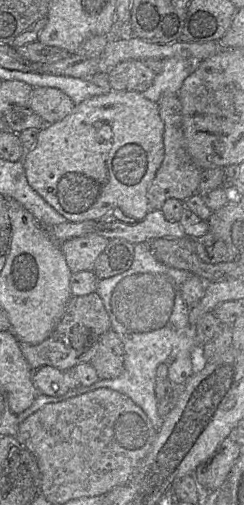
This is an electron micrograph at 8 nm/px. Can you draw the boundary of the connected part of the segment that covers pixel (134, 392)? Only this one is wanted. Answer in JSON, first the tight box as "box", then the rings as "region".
{"box":[17,242,197,431],"region":[[[147,242],[134,244],[134,258],[128,270],[97,282],[96,294],[101,298],[109,316],[111,329],[124,347],[124,370],[115,379],[99,379],[90,386],[70,389],[60,397],[38,394],[32,405],[17,414],[19,423],[46,404],[65,401],[84,393],[106,388],[130,398],[139,406],[157,431],[163,419],[158,415],[154,395],[156,369],[160,364],[169,364],[177,357],[191,357],[197,345],[195,328],[188,320],[189,308],[181,297],[182,284],[191,277],[190,272],[175,269],[160,263],[151,253]]]}

